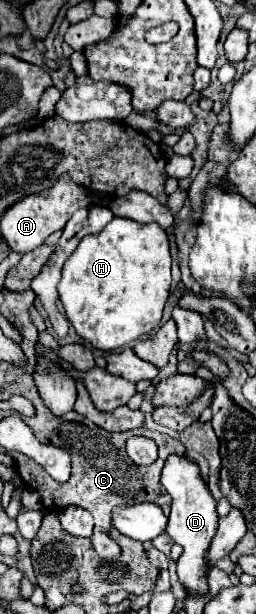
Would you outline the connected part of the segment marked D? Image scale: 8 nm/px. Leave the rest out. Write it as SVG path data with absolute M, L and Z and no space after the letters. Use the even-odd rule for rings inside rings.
M170 456L164 464L162 486L166 492L172 496L172 512L168 518L168 528L164 530L176 544L184 548L182 556L176 560L176 574L180 584L186 590L188 598L204 596L208 594L208 572L210 572L210 562L208 562L208 548L212 538L216 536L218 528L218 514L216 514L216 500L212 492L208 490L208 484L202 480L198 466L188 460L186 456Z

